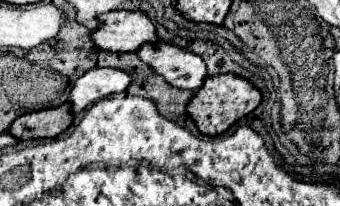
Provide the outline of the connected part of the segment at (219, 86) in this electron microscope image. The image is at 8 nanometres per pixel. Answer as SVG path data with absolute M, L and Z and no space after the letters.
M216 74L208 76L204 84L196 90L196 94L188 102L188 116L196 122L200 134L206 136L218 136L226 132L234 122L250 114L262 100L262 94L244 78L232 76L232 74Z

